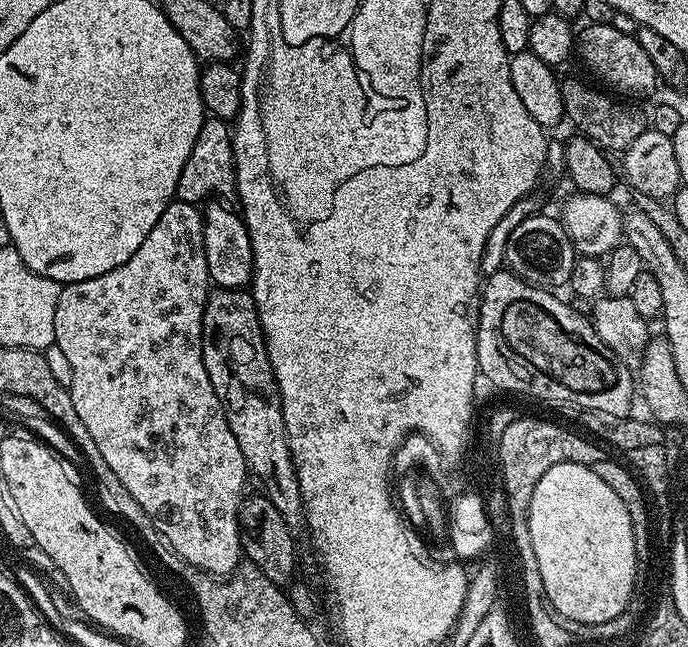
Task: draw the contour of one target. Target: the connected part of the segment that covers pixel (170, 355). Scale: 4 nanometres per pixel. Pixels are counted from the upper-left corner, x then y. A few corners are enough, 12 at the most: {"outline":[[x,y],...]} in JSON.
{"outline":[[201,209],[63,285],[74,410],[168,547],[242,563]]}

